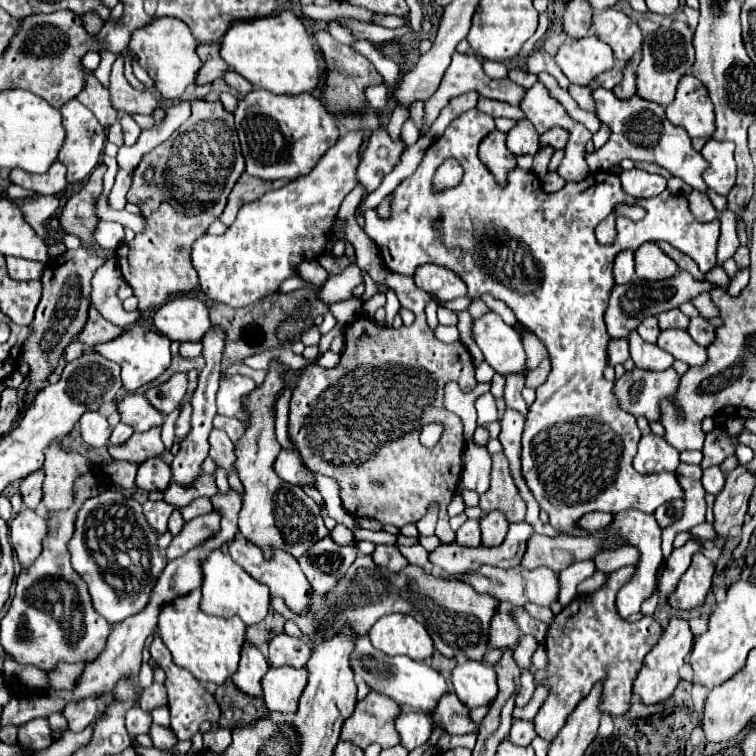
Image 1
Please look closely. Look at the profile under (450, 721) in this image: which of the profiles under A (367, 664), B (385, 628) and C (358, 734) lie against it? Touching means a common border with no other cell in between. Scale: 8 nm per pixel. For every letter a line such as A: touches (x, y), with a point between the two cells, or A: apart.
A: touches (438, 700)
B: apart
C: apart

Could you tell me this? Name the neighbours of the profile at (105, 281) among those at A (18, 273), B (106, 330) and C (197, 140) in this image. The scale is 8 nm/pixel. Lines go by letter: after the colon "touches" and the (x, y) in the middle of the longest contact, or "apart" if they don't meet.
A: apart
B: touches (106, 318)
C: touches (119, 268)

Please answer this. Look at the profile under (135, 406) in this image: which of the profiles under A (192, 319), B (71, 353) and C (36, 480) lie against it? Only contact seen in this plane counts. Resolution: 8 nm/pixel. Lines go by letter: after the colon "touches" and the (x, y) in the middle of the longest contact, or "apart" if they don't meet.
A: apart
B: apart
C: apart

